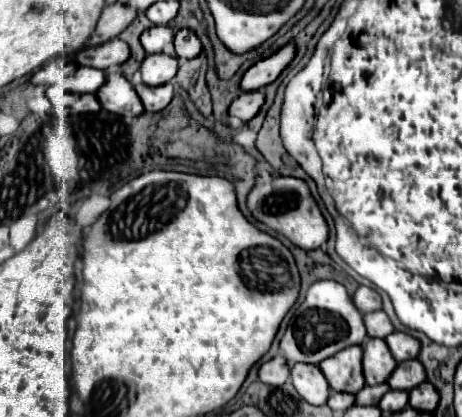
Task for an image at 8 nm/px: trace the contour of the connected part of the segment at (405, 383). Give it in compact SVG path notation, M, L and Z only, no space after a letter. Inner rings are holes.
M416 359L398 363L396 369L388 377L388 385L392 389L402 389L402 391L410 391L416 385L420 385L422 381L426 381L426 373L424 373L422 363Z

